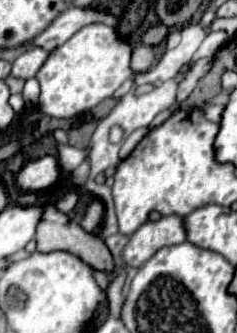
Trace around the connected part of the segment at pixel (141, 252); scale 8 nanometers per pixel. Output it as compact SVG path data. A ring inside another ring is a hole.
M177 214L163 216L157 222L145 222L129 240L123 250L123 260L127 266L143 266L157 250L163 246L181 244L187 240L187 230L183 230L183 218Z

